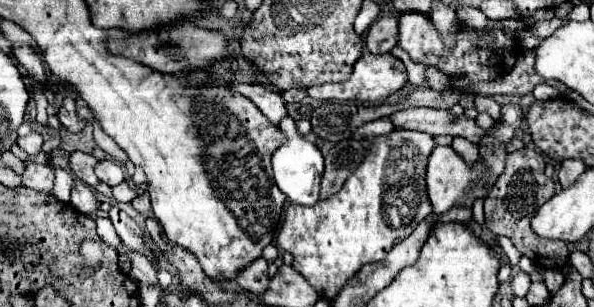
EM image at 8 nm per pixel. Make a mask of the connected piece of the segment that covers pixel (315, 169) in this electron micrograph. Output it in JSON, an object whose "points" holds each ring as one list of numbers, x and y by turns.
{"points":[[289,115,281,118,279,128,287,134,287,142,275,150,273,154,273,174,275,174,275,182,279,186,279,190,283,194,287,194,287,198,295,204,303,204,303,206,313,206,319,200,319,186,321,186,321,178,323,178,323,154,321,150,305,140,297,128,295,128,295,120]]}

